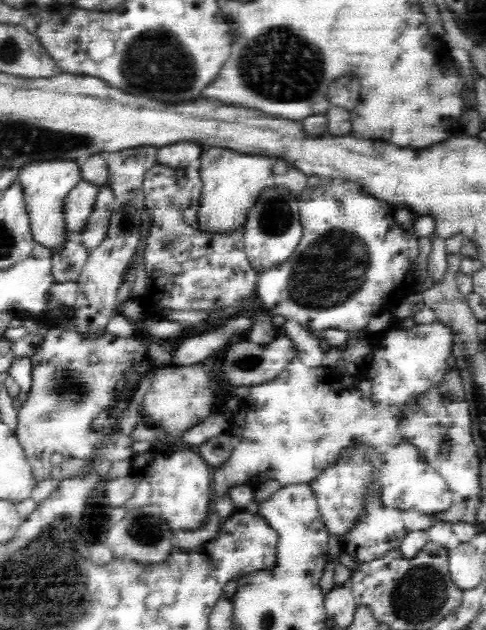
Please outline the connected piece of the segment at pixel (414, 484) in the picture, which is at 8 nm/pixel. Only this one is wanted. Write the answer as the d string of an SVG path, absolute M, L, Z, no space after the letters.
M407 444L394 448L395 452L387 452L387 461L382 464L380 485L382 486L382 499L386 507L395 507L403 511L433 514L447 510L451 504L451 493L447 490L443 477L435 472L423 460L415 448Z

